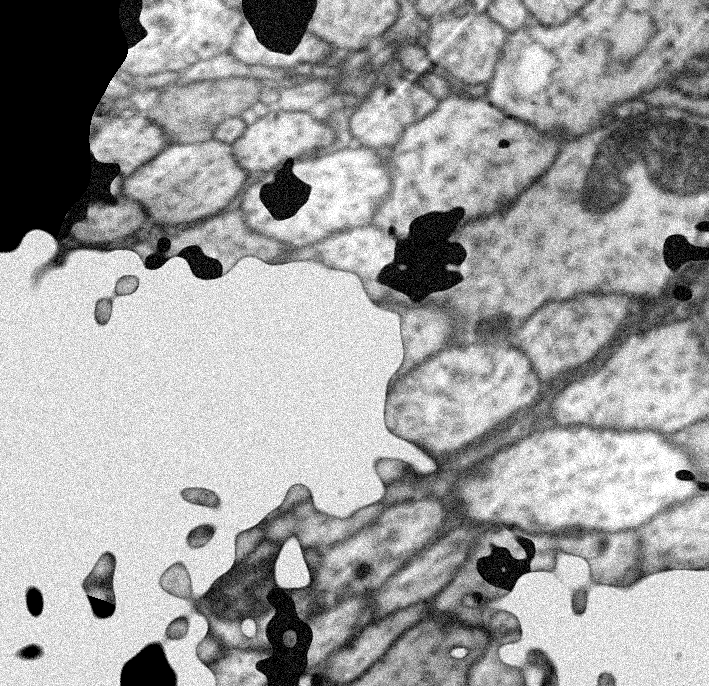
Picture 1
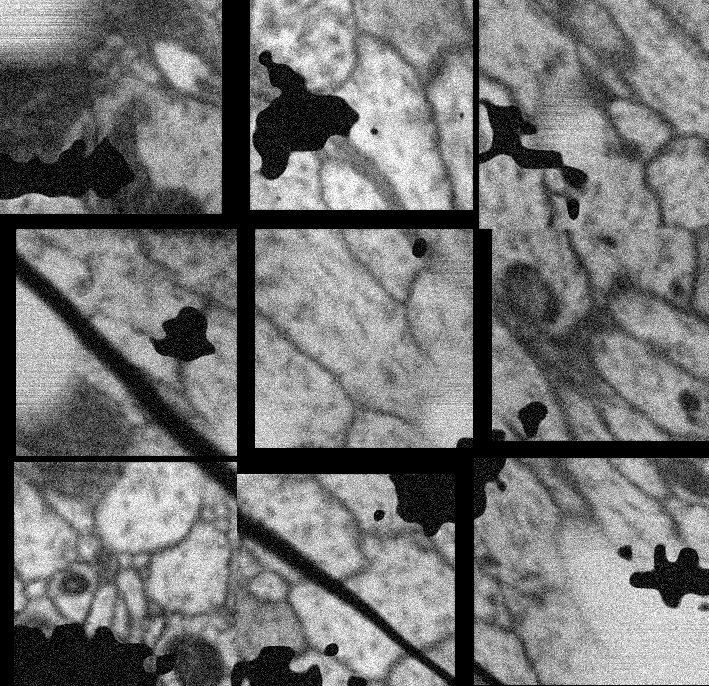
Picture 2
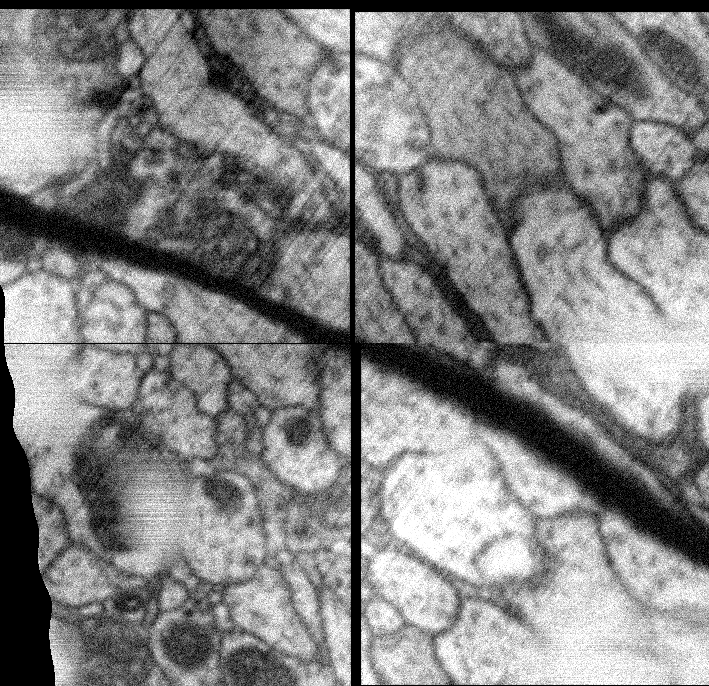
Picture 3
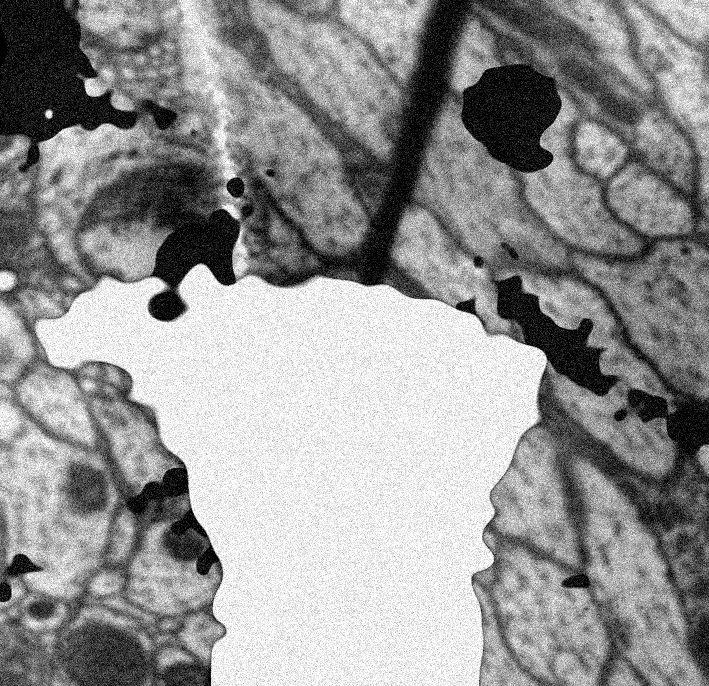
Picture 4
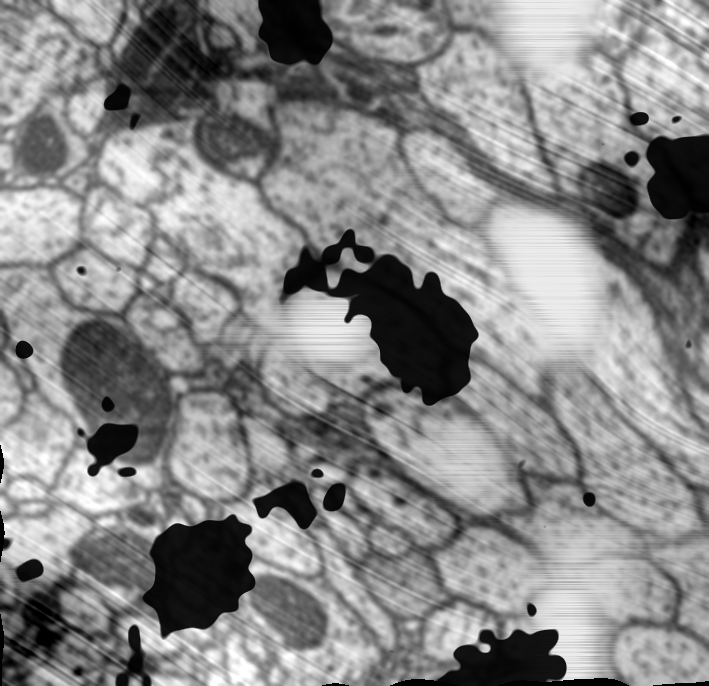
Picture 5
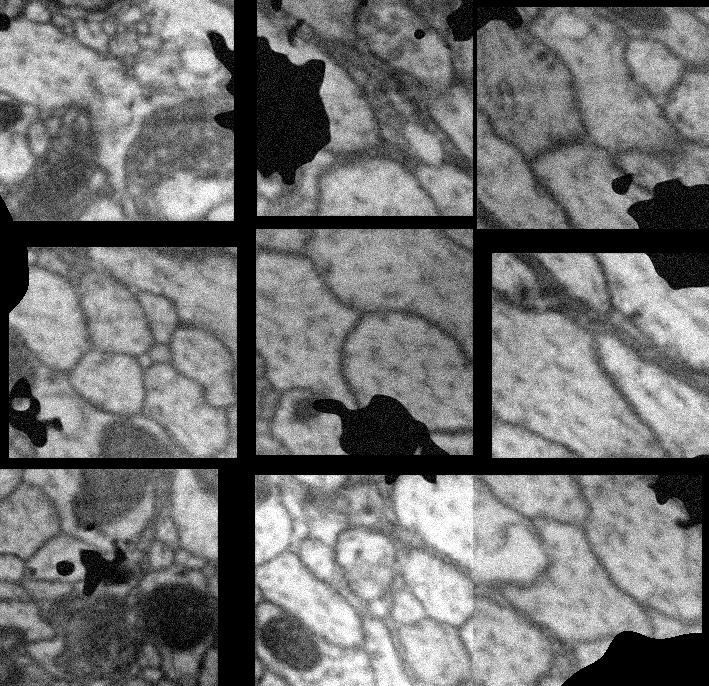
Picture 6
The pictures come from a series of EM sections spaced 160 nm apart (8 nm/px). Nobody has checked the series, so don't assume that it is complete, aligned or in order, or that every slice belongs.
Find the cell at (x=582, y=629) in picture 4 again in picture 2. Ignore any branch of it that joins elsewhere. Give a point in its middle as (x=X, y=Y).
(x=503, y=514)

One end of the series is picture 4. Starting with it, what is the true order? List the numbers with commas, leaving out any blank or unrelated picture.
4, 6, 3, 5, 2, 1

